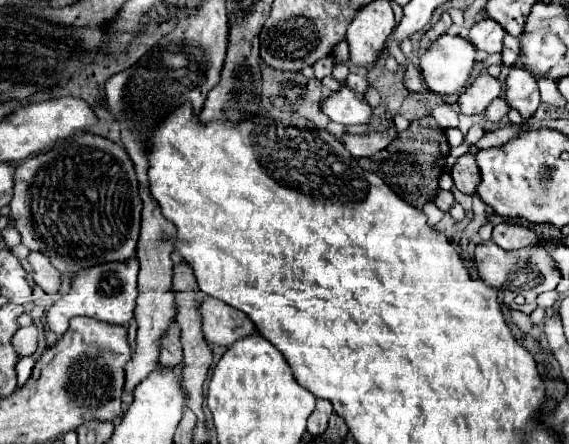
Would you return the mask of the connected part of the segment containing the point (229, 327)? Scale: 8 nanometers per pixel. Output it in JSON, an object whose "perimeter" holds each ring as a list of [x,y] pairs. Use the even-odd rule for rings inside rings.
{"perimeter":[[[219,299],[201,301],[199,313],[203,317],[205,339],[215,345],[227,347],[227,345],[235,343],[237,339],[255,333],[255,325],[251,323],[251,319],[245,313],[229,307],[227,303],[223,303]]]}

